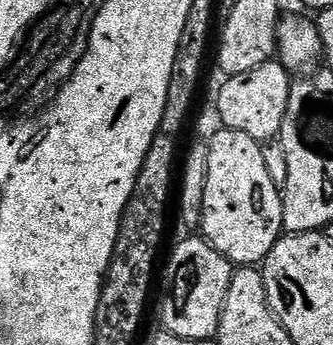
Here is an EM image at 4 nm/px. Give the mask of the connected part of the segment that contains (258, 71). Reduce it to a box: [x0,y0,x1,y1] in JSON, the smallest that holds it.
[216,59,292,143]

